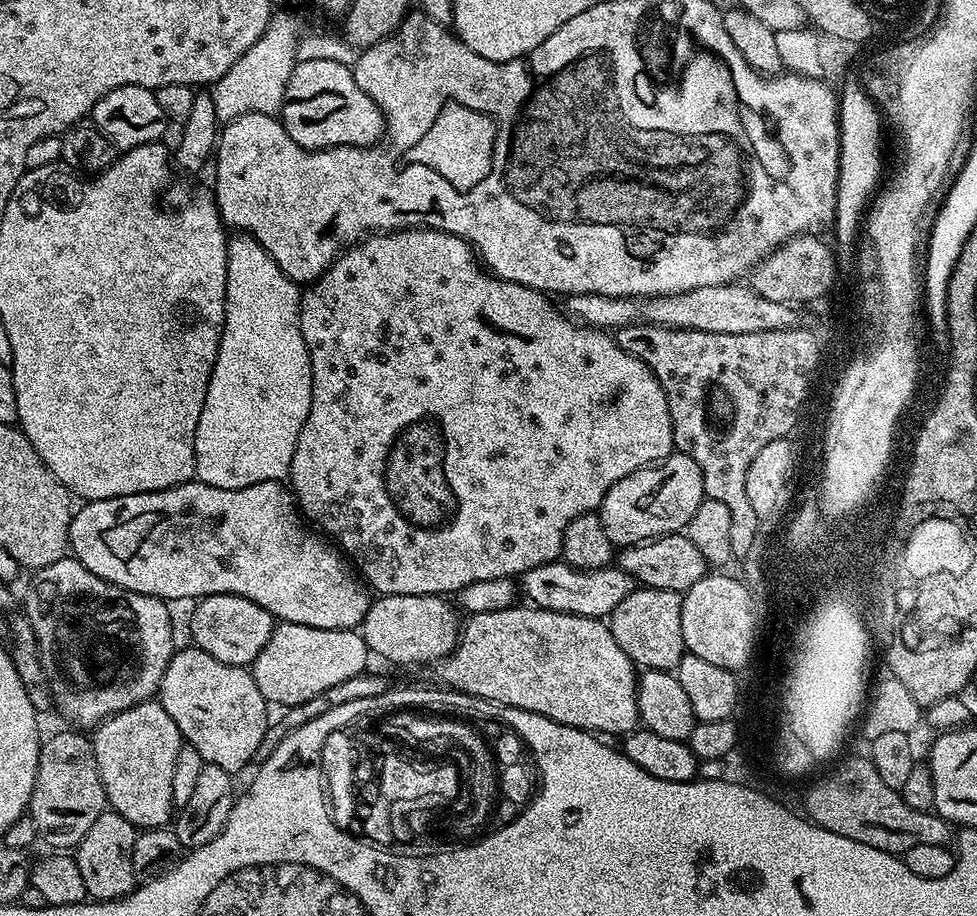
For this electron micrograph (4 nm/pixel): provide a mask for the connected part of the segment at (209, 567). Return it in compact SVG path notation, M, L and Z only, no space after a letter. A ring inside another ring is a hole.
M279 480L258 482L254 486L246 486L238 490L222 490L218 486L189 482L166 490L158 490L157 492L143 492L142 494L130 494L118 498L106 498L105 500L90 500L81 503L81 505L81 508L79 505L75 509L72 525L70 526L68 543L71 555L80 560L82 566L86 566L86 570L90 570L90 574L94 574L111 584L116 584L119 588L125 588L131 592L146 594L147 596L157 596L159 600L165 602L173 602L172 600L195 602L205 596L213 596L214 594L234 594L246 598L250 602L258 602L258 606L262 606L262 610L266 610L277 621L285 624L314 626L318 630L359 629L368 613L370 592L362 583L361 577L353 571L349 561L335 547L332 549L327 544L327 542L329 543L327 539L321 538L305 523L298 511L298 505L293 493Z

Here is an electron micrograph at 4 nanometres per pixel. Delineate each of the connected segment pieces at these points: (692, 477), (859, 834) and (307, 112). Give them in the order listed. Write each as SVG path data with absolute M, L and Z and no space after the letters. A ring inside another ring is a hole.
M676 450L671 456L655 466L639 468L626 474L606 494L598 514L602 518L602 530L614 546L643 544L659 536L669 536L675 532L683 533L694 510L705 500L704 472L685 452Z
M867 755L852 756L833 772L818 777L804 796L804 808L812 823L883 852L902 854L910 846L944 846L952 838L948 821L935 811L911 808L897 789L878 778L878 770Z
M323 58L297 59L278 116L286 134L309 150L370 148L379 144L386 132L382 110L358 86L355 71L342 62Z

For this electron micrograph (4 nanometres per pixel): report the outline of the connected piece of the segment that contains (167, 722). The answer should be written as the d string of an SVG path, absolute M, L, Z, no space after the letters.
M155 699L147 700L105 720L95 729L91 742L107 807L122 814L137 830L165 827L174 816L174 762L182 747L174 718Z

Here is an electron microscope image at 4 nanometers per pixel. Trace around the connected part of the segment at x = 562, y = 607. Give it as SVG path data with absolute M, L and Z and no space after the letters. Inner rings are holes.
M553 562L538 566L522 576L523 595L525 592L535 607L551 612L569 612L575 616L611 617L614 606L618 606L618 602L622 602L622 598L626 598L626 594L630 594L633 587L632 576L618 566L595 568L586 572L570 564Z

